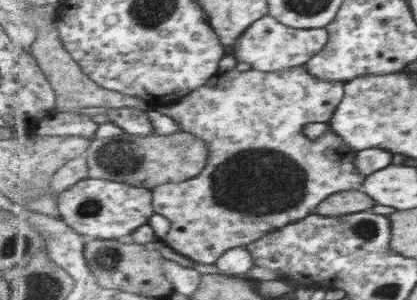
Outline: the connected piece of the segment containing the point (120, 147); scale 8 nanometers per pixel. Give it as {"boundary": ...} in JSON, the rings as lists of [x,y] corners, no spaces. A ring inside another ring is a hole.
{"boundary":[[[181,130],[173,135],[151,134],[142,137],[123,132],[109,138],[93,137],[85,155],[89,165],[88,178],[117,179],[135,187],[153,189],[163,183],[179,183],[199,175],[208,164],[210,151],[205,140]]]}

